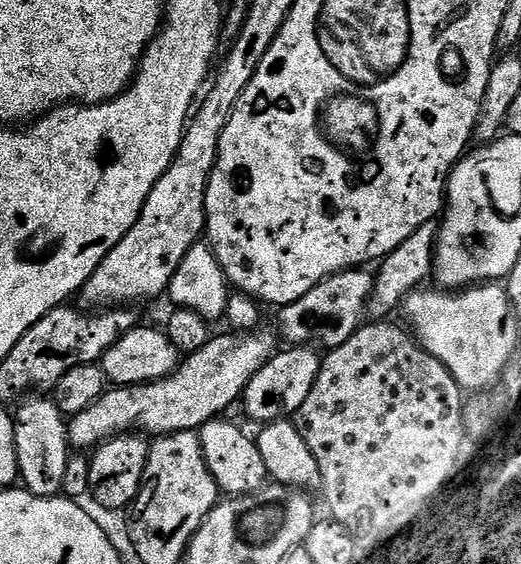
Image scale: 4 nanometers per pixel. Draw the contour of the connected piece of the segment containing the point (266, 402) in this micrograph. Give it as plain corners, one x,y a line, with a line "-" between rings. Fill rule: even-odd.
294,346
281,349
250,380
242,395
243,413
259,424
282,422
291,419
302,408
314,380
318,380
321,355
312,346

